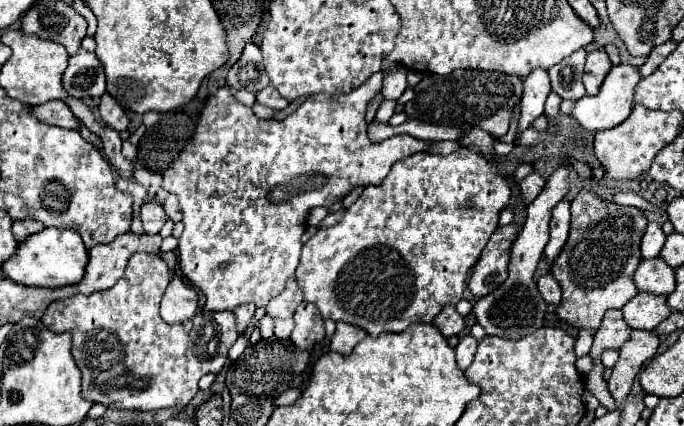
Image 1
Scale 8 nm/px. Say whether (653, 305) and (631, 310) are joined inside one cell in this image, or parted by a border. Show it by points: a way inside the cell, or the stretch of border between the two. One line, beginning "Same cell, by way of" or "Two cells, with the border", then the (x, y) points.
Same cell, by way of (643, 315)

